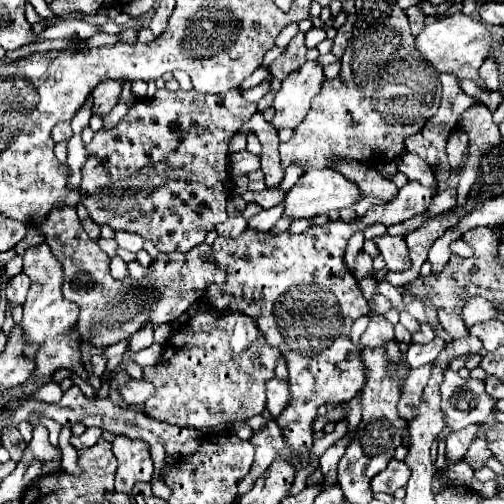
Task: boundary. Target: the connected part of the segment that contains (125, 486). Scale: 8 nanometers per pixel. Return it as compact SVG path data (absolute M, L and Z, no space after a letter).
M116 436L112 442L114 456L118 458L116 472L116 492L130 494L136 482L150 482L154 474L154 462L144 440L130 440L126 436Z

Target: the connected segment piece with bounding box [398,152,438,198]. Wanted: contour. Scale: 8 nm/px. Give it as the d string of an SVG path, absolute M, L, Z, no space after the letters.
M406 152L406 154L402 154L402 156L398 158L398 170L400 170L402 174L406 174L408 180L416 180L416 182L420 182L422 186L430 188L430 190L432 190L432 198L438 194L438 182L436 182L436 178L434 178L430 166L428 166L422 158Z

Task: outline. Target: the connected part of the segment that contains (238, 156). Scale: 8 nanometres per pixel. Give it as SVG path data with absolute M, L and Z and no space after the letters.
M240 150L240 152L234 152L230 154L230 174L234 178L238 176L246 176L248 172L254 172L260 168L260 158L250 154L248 150Z

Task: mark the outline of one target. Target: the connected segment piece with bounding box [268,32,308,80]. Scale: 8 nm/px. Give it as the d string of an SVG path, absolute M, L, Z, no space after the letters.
M300 32L290 44L288 44L288 48L282 52L282 56L268 68L268 70L272 70L274 68L274 76L276 78L284 78L286 74L290 74L294 68L298 68L298 66L302 66L304 62L306 62L306 44L304 44L304 34Z

